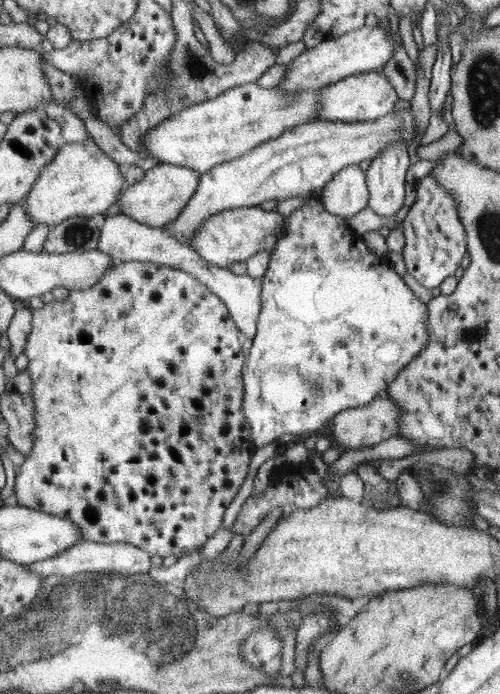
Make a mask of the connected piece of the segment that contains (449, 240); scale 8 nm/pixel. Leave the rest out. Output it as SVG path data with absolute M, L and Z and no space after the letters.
M426 176L416 184L416 204L409 209L402 222L405 245L404 264L407 273L423 287L432 290L441 287L444 280L451 278L467 252L467 230L459 216L457 200L448 189L439 185L435 176Z

